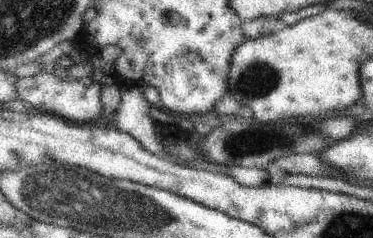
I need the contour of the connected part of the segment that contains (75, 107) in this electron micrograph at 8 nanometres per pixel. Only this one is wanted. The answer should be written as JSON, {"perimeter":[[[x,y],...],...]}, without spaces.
{"perimeter":[[[39,73],[34,77],[23,77],[18,80],[18,96],[24,102],[31,104],[33,112],[49,114],[59,117],[61,120],[77,125],[98,120],[103,114],[103,102],[101,101],[101,88],[103,86],[90,76],[68,79],[60,78],[53,73]]]}

